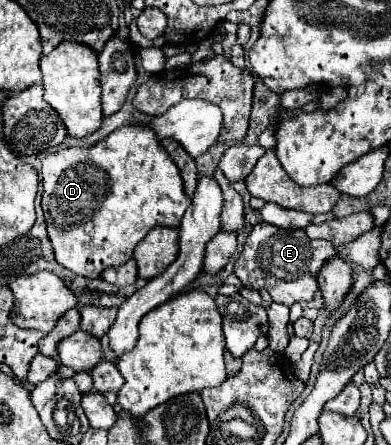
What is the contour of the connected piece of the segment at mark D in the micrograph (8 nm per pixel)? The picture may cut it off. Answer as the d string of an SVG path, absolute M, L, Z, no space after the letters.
M141 124L121 126L95 146L71 146L43 160L43 212L55 260L85 278L99 278L103 270L123 266L133 258L133 248L153 226L177 226L191 200L183 192L181 174L157 142L157 136Z

